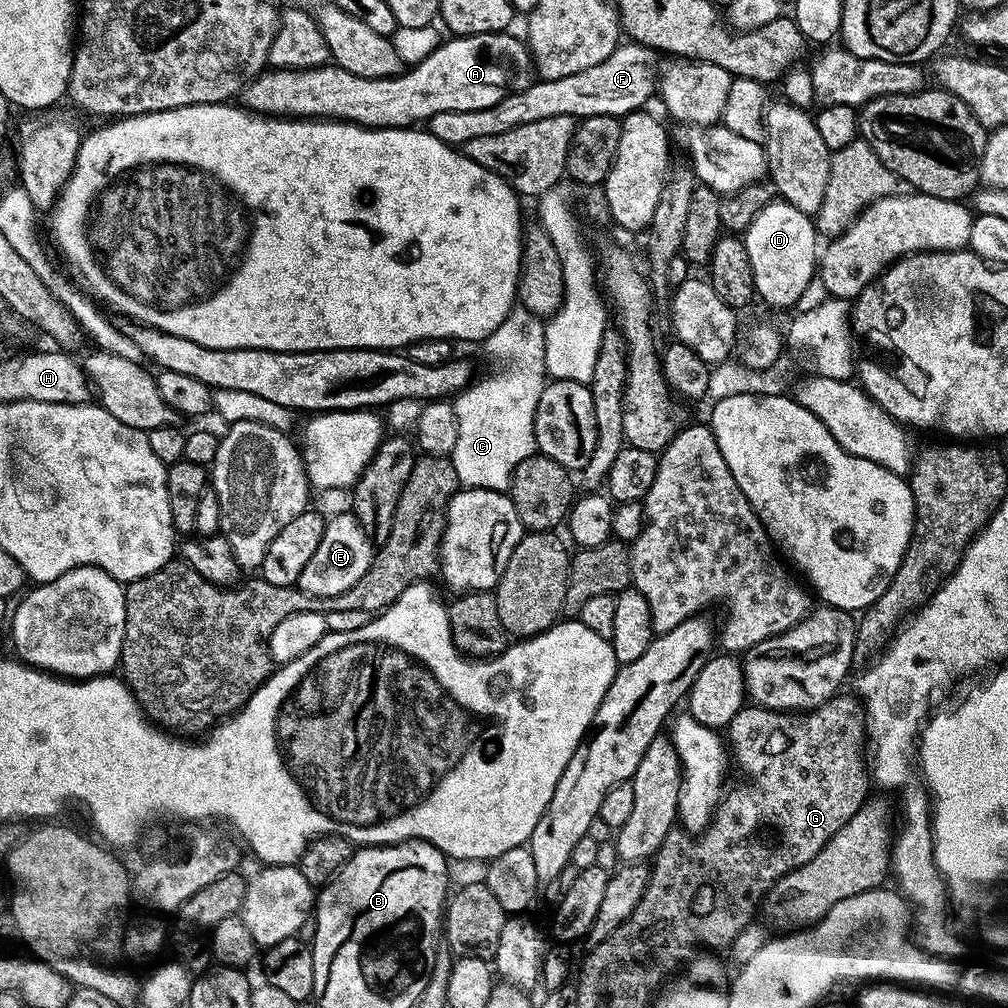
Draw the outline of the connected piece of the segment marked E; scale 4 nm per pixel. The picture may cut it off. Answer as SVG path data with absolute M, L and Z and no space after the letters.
M344 510L333 520L329 519L324 525L322 542L318 542L318 550L314 550L310 562L306 562L306 570L302 570L298 587L306 594L318 596L337 596L354 586L366 570L370 570L374 545L362 526L356 521L351 511Z

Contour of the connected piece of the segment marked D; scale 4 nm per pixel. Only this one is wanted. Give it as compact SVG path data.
M777 198L764 208L755 209L752 220L742 233L742 239L750 258L755 295L776 308L796 304L814 280L818 233L813 217Z

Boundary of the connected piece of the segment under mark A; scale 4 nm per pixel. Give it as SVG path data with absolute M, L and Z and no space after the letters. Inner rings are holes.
M505 30L502 32L487 32L486 34L468 35L451 37L449 41L443 41L435 48L428 57L422 59L420 63L413 65L410 69L401 71L394 76L388 76L386 79L366 79L358 78L358 74L350 74L350 70L342 70L335 66L321 66L318 68L277 68L275 70L265 71L263 74L256 77L242 93L242 104L245 109L251 110L257 114L267 114L269 116L279 116L281 118L331 118L333 120L343 120L349 124L362 124L365 128L405 128L411 127L413 124L418 124L418 121L426 122L429 117L438 113L446 112L473 112L478 109L488 109L498 102L502 102L502 98L506 98L509 92L521 92L525 86L533 83L534 69L532 67L532 57L528 51L528 45L523 39L520 40L516 36L511 36L511 31ZM369 88L376 88L372 92L374 99L380 103L380 117L377 116L377 106L364 96L364 92Z

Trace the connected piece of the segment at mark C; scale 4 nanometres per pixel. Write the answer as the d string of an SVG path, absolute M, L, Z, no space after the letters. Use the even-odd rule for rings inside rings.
M516 306L502 326L482 341L485 354L498 370L485 380L477 379L469 384L454 400L458 442L450 459L463 487L507 489L518 462L537 451L534 414L546 383L544 326L541 317Z

